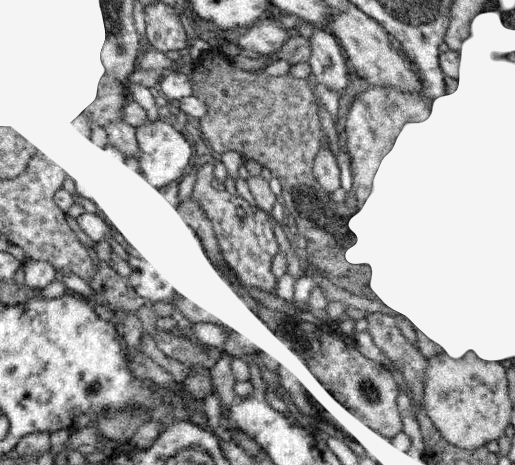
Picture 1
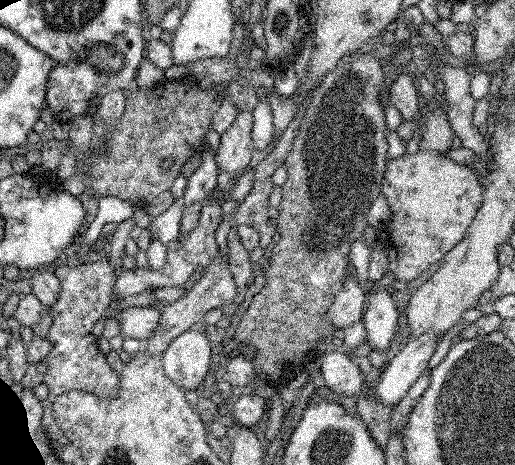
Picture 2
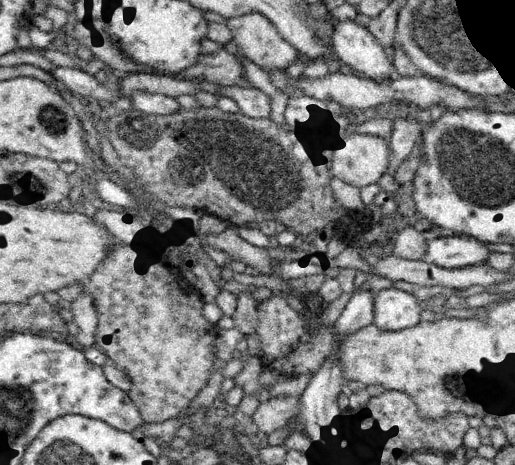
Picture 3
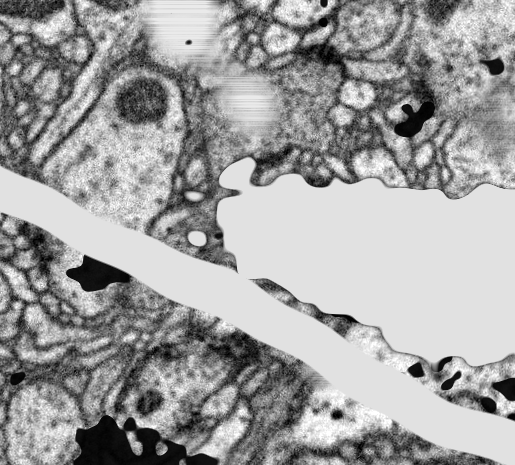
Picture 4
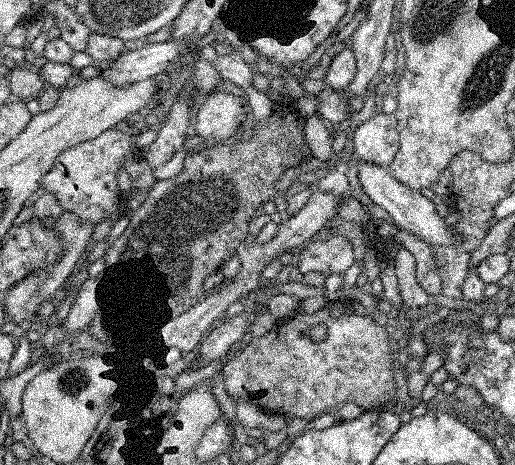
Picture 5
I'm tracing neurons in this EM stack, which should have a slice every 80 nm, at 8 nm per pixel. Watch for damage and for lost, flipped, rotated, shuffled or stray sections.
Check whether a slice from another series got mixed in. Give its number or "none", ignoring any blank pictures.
none

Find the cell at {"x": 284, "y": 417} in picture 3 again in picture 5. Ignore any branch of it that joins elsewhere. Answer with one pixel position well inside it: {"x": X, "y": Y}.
{"x": 426, "y": 274}

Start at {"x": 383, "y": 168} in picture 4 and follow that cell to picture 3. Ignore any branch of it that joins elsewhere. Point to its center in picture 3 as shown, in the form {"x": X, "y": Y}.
{"x": 395, "y": 309}

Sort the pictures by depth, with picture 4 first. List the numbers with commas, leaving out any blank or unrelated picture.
4, 1, 2, 5, 3

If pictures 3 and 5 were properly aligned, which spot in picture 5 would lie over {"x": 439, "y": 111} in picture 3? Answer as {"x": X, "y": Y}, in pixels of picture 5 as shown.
{"x": 208, "y": 20}

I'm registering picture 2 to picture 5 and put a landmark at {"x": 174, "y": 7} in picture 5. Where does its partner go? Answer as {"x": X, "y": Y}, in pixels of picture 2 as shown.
{"x": 431, "y": 399}

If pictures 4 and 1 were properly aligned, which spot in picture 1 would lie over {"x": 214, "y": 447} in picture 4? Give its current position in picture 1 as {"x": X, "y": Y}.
{"x": 290, "y": 440}

